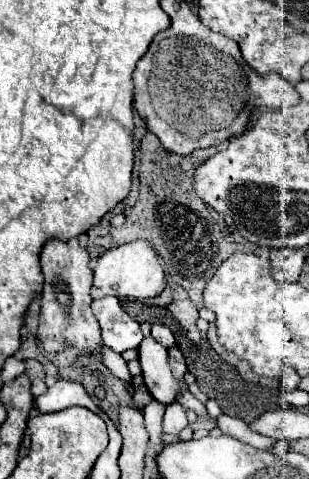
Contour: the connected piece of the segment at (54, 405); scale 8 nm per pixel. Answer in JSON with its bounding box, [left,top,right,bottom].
[34,379,102,413]

